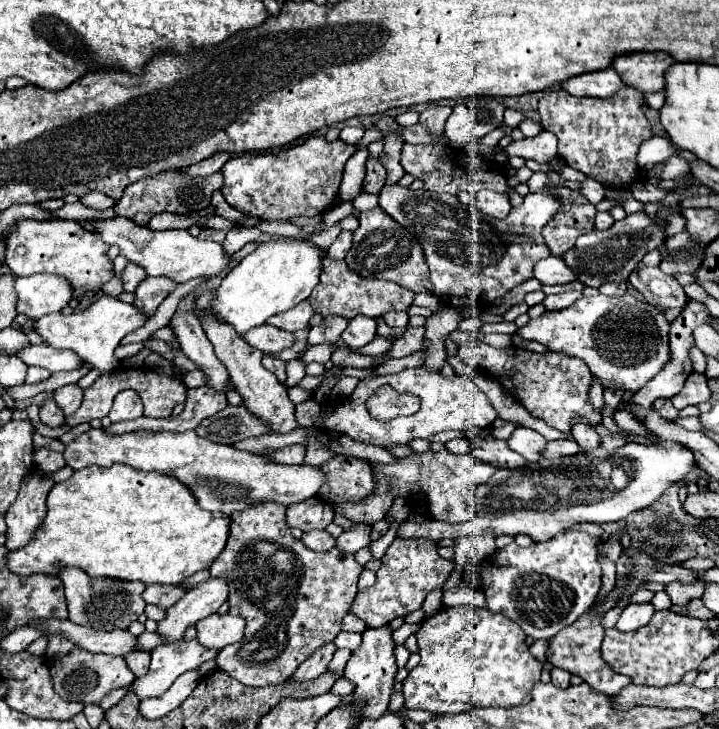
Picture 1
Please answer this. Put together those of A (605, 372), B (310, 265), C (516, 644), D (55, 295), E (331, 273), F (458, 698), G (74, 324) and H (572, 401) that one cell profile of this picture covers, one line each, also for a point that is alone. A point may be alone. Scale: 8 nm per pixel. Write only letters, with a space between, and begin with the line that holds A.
A
B
C F
D
E
G
H

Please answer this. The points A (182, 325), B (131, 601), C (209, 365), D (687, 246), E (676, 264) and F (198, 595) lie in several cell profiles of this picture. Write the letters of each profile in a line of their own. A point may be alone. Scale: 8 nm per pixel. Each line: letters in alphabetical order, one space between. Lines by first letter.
A C
B
D E
F

